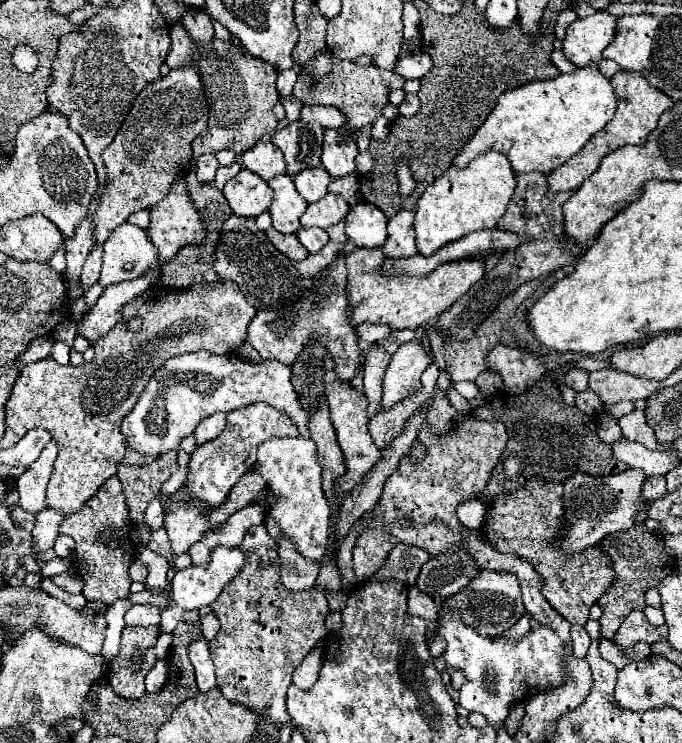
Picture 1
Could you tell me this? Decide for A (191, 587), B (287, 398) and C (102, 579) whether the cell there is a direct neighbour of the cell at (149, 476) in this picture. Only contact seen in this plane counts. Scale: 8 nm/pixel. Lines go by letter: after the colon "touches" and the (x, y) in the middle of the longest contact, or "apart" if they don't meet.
A: apart
B: touches (167, 451)
C: touches (125, 500)

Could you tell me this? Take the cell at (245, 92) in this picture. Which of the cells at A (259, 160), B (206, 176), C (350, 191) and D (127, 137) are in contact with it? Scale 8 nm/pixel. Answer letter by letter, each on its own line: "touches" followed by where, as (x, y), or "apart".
A: touches (251, 146)
B: touches (200, 157)
C: apart
D: touches (208, 113)

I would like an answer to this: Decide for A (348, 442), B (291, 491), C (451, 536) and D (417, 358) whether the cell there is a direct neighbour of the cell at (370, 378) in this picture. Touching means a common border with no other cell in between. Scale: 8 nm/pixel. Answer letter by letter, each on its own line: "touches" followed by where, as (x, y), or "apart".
A: touches (367, 404)
B: apart
C: touches (376, 415)
D: touches (382, 385)

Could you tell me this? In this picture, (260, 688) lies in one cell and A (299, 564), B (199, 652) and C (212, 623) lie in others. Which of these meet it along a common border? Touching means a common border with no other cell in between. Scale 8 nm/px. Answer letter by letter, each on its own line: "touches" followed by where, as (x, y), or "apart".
A: touches (279, 575)
B: touches (212, 663)
C: touches (219, 623)

